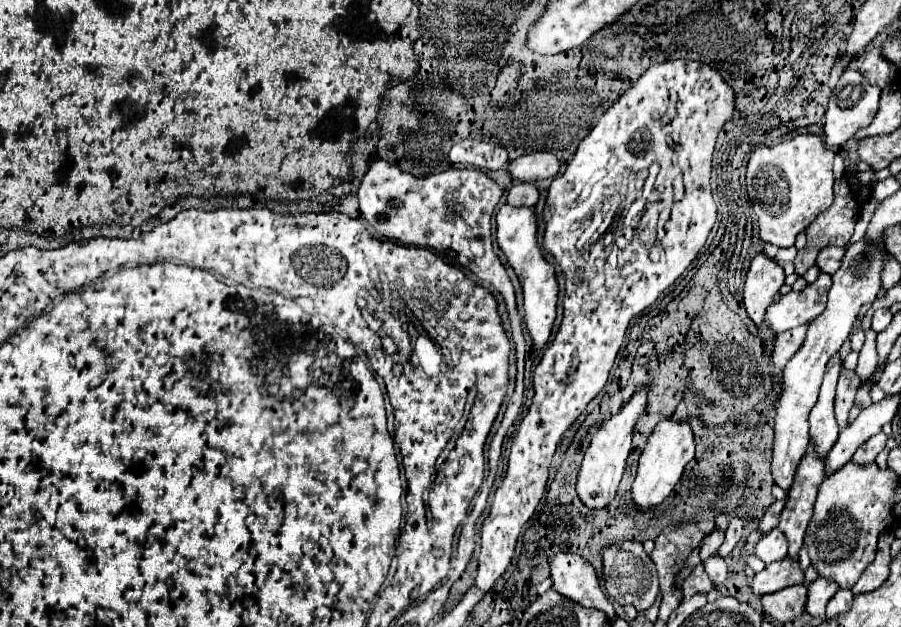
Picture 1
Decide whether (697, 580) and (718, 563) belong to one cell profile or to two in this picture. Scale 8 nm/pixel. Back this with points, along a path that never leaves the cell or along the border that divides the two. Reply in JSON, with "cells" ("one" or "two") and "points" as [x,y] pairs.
{"cells":"two","points":[[702,563],[705,566],[705,570],[708,574],[708,577],[712,580],[712,583],[716,587]]}

